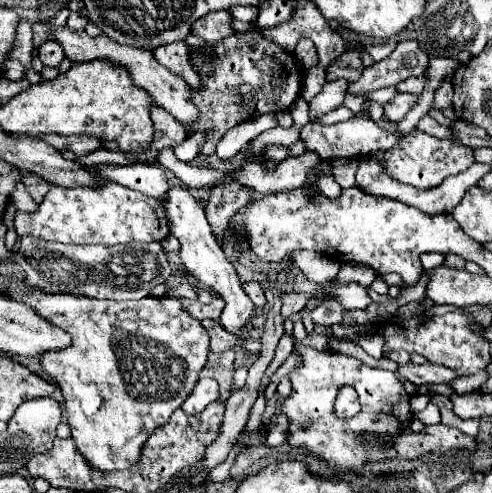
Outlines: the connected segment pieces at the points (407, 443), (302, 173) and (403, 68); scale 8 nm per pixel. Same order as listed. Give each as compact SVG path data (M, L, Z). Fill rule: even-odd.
M296 344L294 352L300 358L300 366L296 366L288 378L292 382L292 394L284 400L282 410L290 418L290 436L288 442L292 446L300 446L310 450L314 456L328 462L334 470L356 470L364 462L376 462L386 460L386 448L372 442L368 446L358 444L356 434L358 432L380 432L380 434L392 434L394 436L394 450L400 458L420 458L428 452L432 454L456 454L460 448L474 450L476 442L474 438L466 436L458 428L449 427L442 423L429 425L420 434L410 432L410 404L408 404L408 392L404 390L402 382L388 370L370 368L364 362L346 356L346 354L328 354L320 352L316 348ZM342 384L350 384L356 388L360 396L362 410L350 418L342 420L334 412L334 403Z
M304 152L300 156L288 156L280 162L274 172L266 172L252 154L244 160L242 168L236 172L236 180L244 186L252 186L258 194L270 192L292 192L306 182L306 174L320 162L316 152Z
M404 40L388 58L374 62L370 68L364 68L360 80L350 82L348 94L366 98L366 94L378 88L396 86L410 76L422 76L428 70L428 62L428 54L420 50L416 40Z

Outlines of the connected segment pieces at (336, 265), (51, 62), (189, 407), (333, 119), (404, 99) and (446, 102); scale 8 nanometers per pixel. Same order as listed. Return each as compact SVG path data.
M296 250L294 264L306 274L308 280L316 284L324 284L326 280L334 278L340 272L340 262L320 254L320 252L308 252L308 250Z
M52 40L44 42L42 46L38 46L36 52L38 52L38 58L40 58L40 62L44 66L58 66L60 60L64 58L64 50L60 48L60 44L56 44Z
M202 378L198 380L194 392L188 396L188 400L182 404L184 412L188 414L200 414L208 404L216 402L220 398L220 386L214 378Z
M342 105L335 110L325 114L318 121L314 122L319 122L322 125L331 125L337 122L346 121L352 117L354 117L354 113L350 109Z
M396 94L396 98L384 106L384 116L388 120L394 120L394 122L400 122L410 110L412 106L418 102L418 94Z
M444 82L436 94L434 94L434 102L432 102L434 110L444 110L444 108L452 108L452 84Z

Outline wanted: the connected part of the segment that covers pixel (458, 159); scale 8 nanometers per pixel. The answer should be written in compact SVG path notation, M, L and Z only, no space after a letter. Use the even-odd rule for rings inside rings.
M422 130L410 132L398 146L394 146L390 150L378 150L378 152L374 152L374 156L384 160L382 166L384 166L384 172L388 176L392 176L404 184L412 184L416 188L422 188L422 190L442 184L444 178L464 172L474 162L472 148L460 146L454 142L444 142L444 140L434 138Z

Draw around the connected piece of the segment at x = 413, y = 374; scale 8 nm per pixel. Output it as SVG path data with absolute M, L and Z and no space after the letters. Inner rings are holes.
M410 362L408 366L400 366L400 374L416 386L420 386L420 384L442 384L442 382L448 384L460 376L456 370L440 366L440 364L432 364L432 362L426 362L422 366L416 366Z

